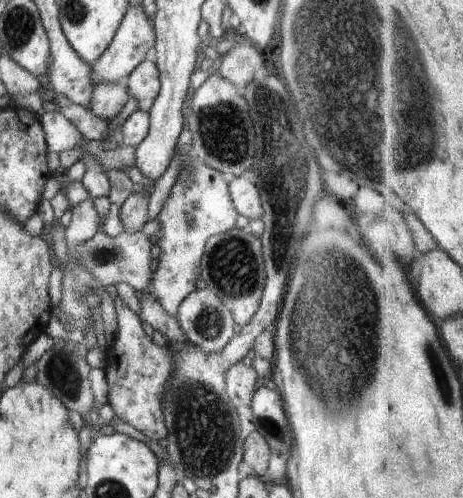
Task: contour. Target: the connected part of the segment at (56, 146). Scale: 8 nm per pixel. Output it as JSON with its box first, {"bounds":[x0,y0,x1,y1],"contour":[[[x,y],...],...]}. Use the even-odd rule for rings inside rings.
{"bounds":[40,112,83,152],"contour":[[[45,112],[40,117],[40,123],[45,131],[45,140],[48,152],[61,152],[81,146],[83,135],[70,120],[63,117],[62,112]]]}

